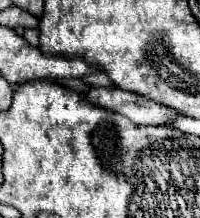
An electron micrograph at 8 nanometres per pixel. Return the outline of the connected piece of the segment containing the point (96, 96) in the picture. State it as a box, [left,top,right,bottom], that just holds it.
[86,88,176,124]

